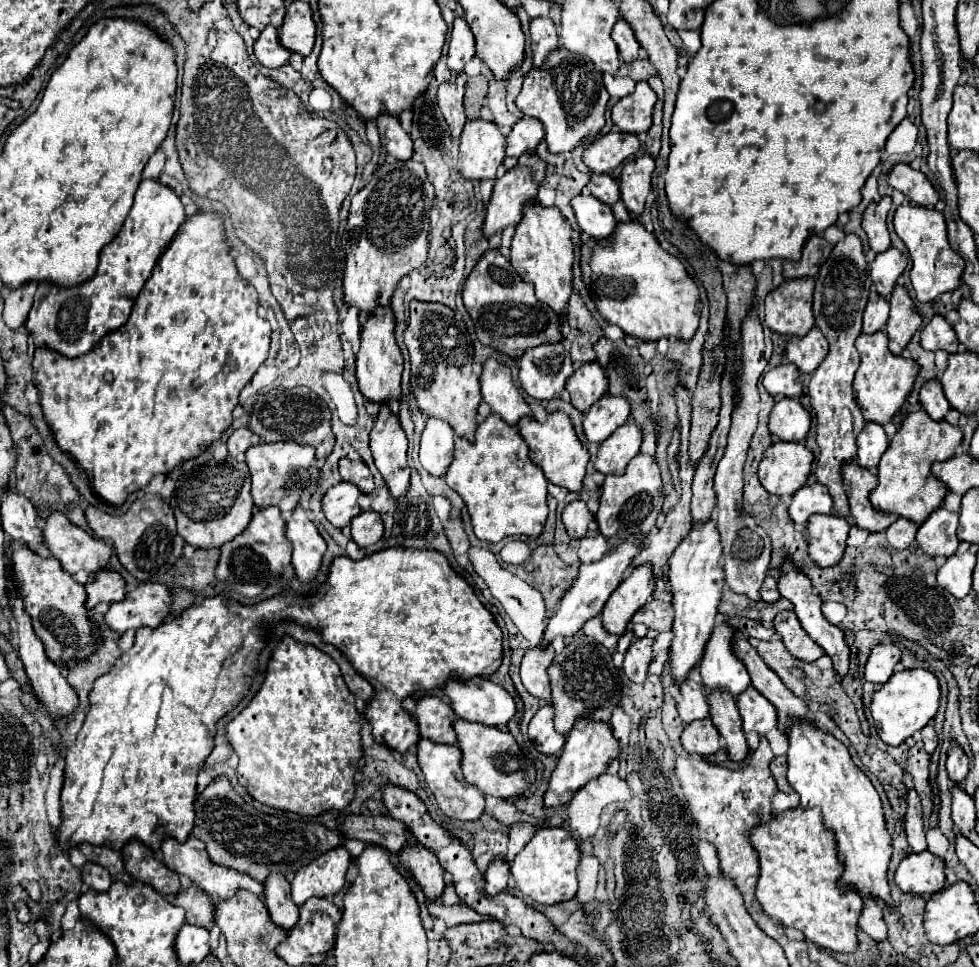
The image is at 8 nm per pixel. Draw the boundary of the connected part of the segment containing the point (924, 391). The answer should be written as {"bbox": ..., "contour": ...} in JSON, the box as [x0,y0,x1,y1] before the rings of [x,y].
{"bbox":[919,380,949,420],"contour":[[[927,380],[923,386],[921,386],[921,392],[919,392],[919,400],[925,408],[925,412],[933,418],[933,420],[943,420],[945,414],[949,412],[949,402],[945,400],[945,394],[943,394],[943,388],[939,384],[939,380]]]}

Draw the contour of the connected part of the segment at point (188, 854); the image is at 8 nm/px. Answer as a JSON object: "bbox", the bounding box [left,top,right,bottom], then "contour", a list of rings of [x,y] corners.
{"bbox":[161,838,263,900],"contour":[[[165,838],[163,846],[161,846],[161,852],[163,852],[163,862],[177,874],[181,876],[187,876],[197,888],[201,888],[203,892],[207,892],[213,900],[229,900],[237,890],[249,890],[253,894],[257,894],[259,898],[263,898],[263,884],[253,880],[251,876],[243,874],[243,872],[237,872],[233,868],[221,868],[217,864],[213,864],[205,852],[205,844],[197,838],[189,838],[187,842],[179,844],[177,840],[173,838]]]}

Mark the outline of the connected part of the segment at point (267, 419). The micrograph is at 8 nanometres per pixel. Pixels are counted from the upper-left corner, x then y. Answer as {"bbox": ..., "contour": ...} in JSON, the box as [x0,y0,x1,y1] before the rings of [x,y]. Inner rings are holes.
{"bbox":[227,388,335,458],"contour":[[[293,388],[293,390],[273,390],[265,396],[259,396],[253,410],[251,410],[251,422],[249,428],[235,430],[229,440],[227,448],[231,456],[245,454],[249,446],[263,442],[295,442],[295,444],[311,444],[317,448],[317,458],[327,458],[333,450],[335,436],[331,430],[331,410],[329,406],[309,388]]]}

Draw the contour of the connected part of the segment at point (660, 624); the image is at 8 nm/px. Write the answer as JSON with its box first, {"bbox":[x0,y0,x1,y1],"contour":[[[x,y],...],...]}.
{"bbox":[631,600,673,632],"contour":[[[651,600],[645,608],[641,608],[641,612],[637,612],[637,616],[633,616],[631,622],[641,622],[651,630],[667,632],[673,626],[673,606],[671,602]]]}

